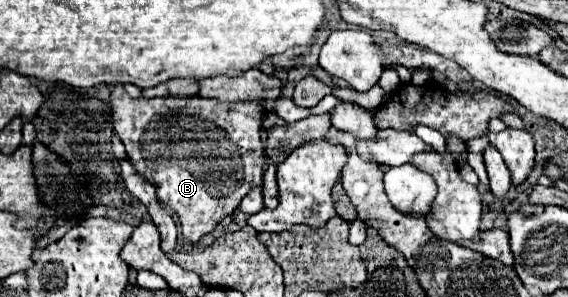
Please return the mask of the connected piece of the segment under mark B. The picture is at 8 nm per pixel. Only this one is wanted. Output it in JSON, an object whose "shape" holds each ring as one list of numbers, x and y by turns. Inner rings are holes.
{"shape":[[121,84,111,92,115,134,127,150,137,174,155,186,159,202,175,210,181,220,183,236,193,244,209,234,225,216,233,214,241,198,263,180,265,152,261,142,263,110,259,102,217,102,201,96,167,96,133,100]]}

